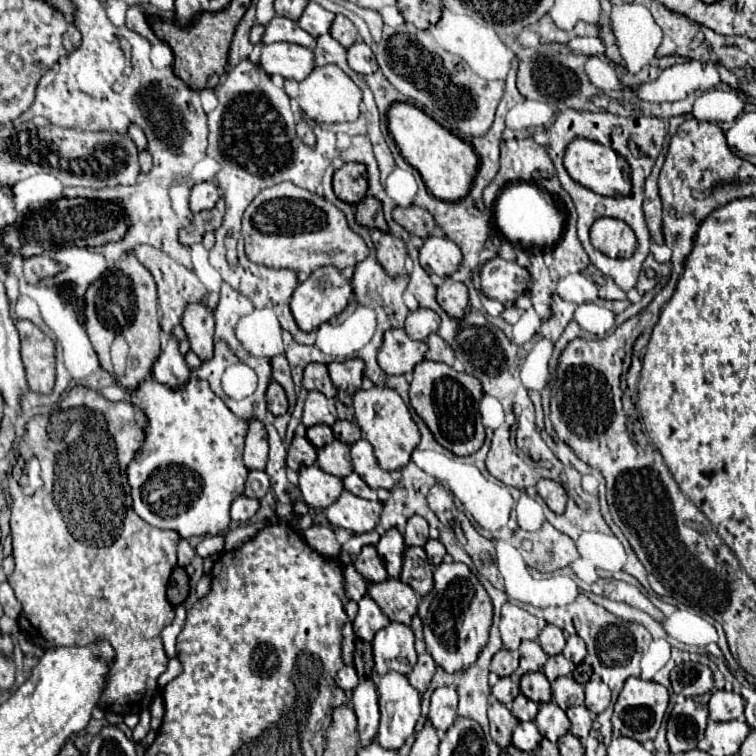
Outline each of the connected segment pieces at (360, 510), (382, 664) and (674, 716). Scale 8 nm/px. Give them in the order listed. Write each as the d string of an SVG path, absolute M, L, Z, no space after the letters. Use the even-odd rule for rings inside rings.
M343 491L333 505L323 509L323 513L327 521L335 527L343 527L353 533L367 533L373 531L373 527L377 525L377 519L381 515L381 503L367 501L351 495L349 491Z
M389 623L387 627L379 629L373 639L373 657L375 671L379 675L385 675L385 671L401 671L407 675L417 661L411 627L403 623ZM399 657L405 657L409 663L399 663Z
M693 699L675 703L667 721L669 751L677 755L695 749L705 735L705 727L707 727L707 709L701 703Z

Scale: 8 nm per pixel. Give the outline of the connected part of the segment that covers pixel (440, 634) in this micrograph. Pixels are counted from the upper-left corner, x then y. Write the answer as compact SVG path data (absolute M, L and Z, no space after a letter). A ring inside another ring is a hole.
M441 563L433 571L435 587L421 599L419 617L423 621L425 645L437 665L445 671L465 671L473 665L481 647L489 639L493 605L479 579L463 563Z

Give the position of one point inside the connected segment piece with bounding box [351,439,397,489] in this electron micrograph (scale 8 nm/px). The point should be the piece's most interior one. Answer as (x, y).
(365, 465)

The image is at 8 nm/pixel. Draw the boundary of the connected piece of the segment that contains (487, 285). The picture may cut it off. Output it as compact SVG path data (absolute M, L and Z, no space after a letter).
M499 255L495 259L489 259L485 265L481 265L481 271L479 271L481 291L489 299L497 299L503 305L523 295L527 291L529 279L531 275L525 267L517 265L515 261L501 259Z

